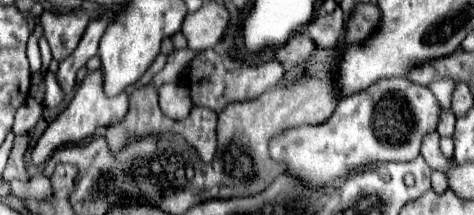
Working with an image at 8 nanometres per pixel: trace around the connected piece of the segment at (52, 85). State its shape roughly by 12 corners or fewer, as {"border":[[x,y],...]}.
{"border":[[48,72],[44,106],[56,108],[64,100],[64,90],[54,72]]}

